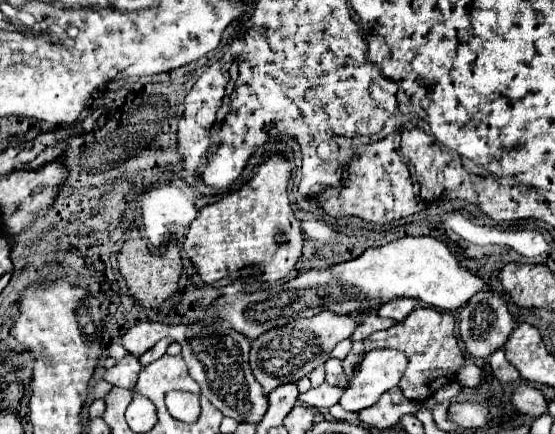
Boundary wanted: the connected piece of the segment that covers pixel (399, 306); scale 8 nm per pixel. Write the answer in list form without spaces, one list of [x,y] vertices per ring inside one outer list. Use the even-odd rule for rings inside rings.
[[[403,298],[403,300],[391,300],[391,304],[387,304],[387,306],[383,306],[383,308],[379,308],[379,316],[381,318],[391,318],[391,320],[395,320],[395,322],[401,322],[401,320],[405,320],[407,318],[407,314],[413,310],[413,308],[417,308],[417,300],[411,300],[411,298]]]

